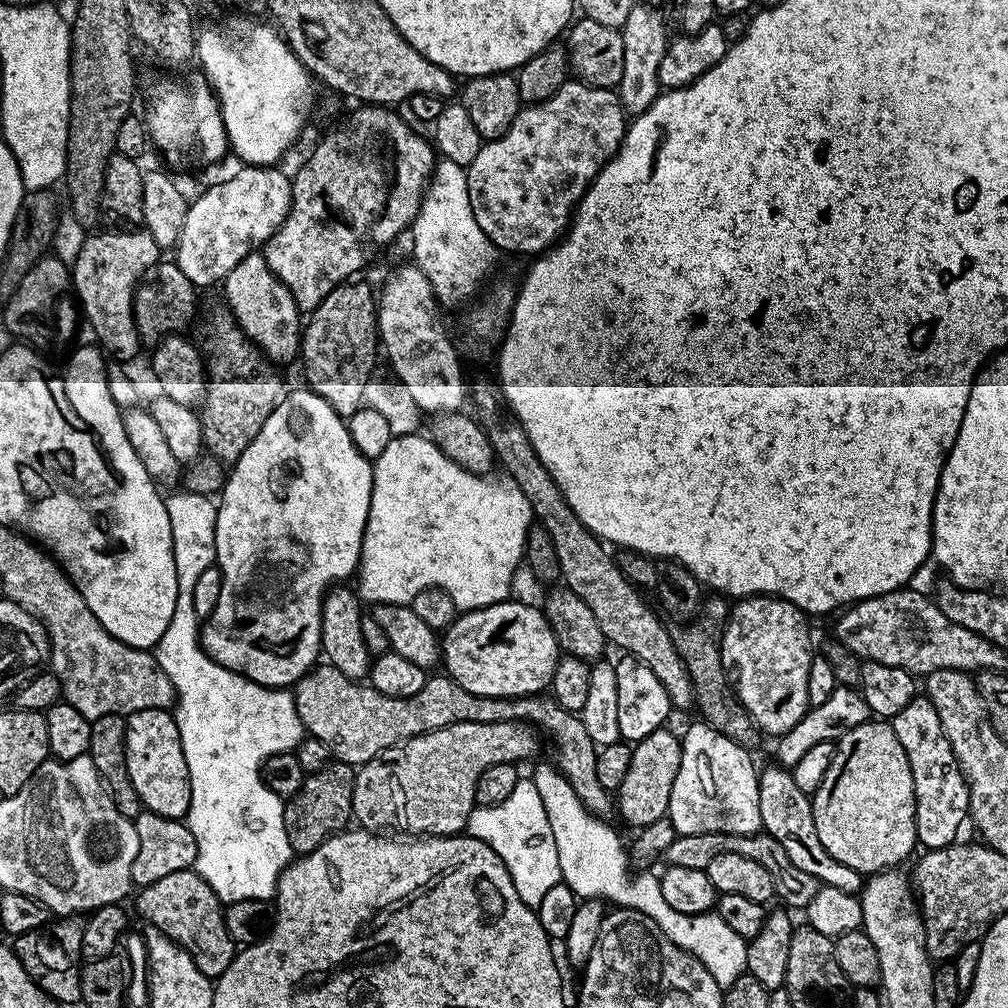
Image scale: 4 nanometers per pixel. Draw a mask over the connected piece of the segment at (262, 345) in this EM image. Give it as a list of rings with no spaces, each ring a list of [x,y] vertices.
[[[253,251],[222,281],[224,296],[228,299],[227,311],[236,319],[236,325],[245,336],[272,360],[296,360],[302,339],[302,313],[296,307],[290,290],[270,270],[259,251]]]

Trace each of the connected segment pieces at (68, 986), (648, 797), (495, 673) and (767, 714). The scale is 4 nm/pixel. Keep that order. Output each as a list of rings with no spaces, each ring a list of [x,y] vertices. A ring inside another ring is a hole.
[[[56,918],[44,925],[39,932],[27,932],[15,937],[14,951],[16,957],[22,962],[26,974],[30,974],[32,979],[50,999],[55,1000],[57,1005],[81,1003],[80,998],[80,969],[82,957],[80,955],[80,943],[82,942],[82,930],[84,920],[80,918]]]
[[[667,727],[654,730],[654,734],[646,734],[646,738],[635,741],[632,749],[630,770],[626,770],[626,778],[622,778],[622,786],[618,790],[618,816],[620,812],[626,823],[633,824],[633,829],[645,828],[650,822],[658,822],[658,818],[668,815],[670,790],[674,790],[674,778],[678,778],[678,766],[682,758],[681,737],[668,731]]]
[[[516,598],[503,600],[500,604],[491,604],[485,608],[470,608],[461,611],[457,615],[456,621],[451,626],[443,629],[442,632],[442,668],[447,675],[458,682],[458,686],[462,686],[466,690],[470,690],[470,694],[475,696],[535,696],[543,693],[545,689],[552,683],[552,675],[556,669],[556,661],[558,659],[558,645],[552,627],[548,625],[548,619],[544,617],[543,611],[539,607],[531,608],[528,604],[519,604]]]
[[[746,596],[737,599],[728,613],[722,658],[734,673],[734,691],[740,705],[765,737],[784,736],[808,713],[806,678],[814,649],[804,620],[805,613],[779,596]]]

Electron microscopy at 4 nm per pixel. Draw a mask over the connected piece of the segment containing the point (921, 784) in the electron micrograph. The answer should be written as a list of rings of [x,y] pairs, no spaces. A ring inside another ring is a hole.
[[[913,698],[897,716],[890,720],[902,750],[910,762],[910,774],[914,778],[916,795],[916,838],[925,849],[947,848],[957,843],[960,827],[968,814],[968,784],[960,773],[954,750],[942,730],[938,710],[927,698]],[[925,844],[925,845],[924,845]]]

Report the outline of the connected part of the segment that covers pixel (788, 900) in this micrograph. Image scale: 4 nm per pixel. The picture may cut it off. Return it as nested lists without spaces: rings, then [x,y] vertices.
[[[763,830],[745,836],[742,834],[726,834],[725,832],[677,836],[674,842],[670,842],[670,846],[663,854],[663,859],[674,866],[706,870],[717,854],[743,854],[744,857],[758,862],[758,866],[762,866],[762,870],[766,870],[766,874],[770,874],[770,878],[774,878],[775,899],[781,900],[784,904],[789,904],[789,906],[784,905],[789,909],[807,909],[808,903],[814,898],[814,894],[818,894],[818,890],[822,886],[820,880],[814,878],[814,874],[806,874],[806,870],[798,870],[798,866],[794,866],[794,862],[790,862],[786,850],[782,850],[778,838],[769,836]]]

